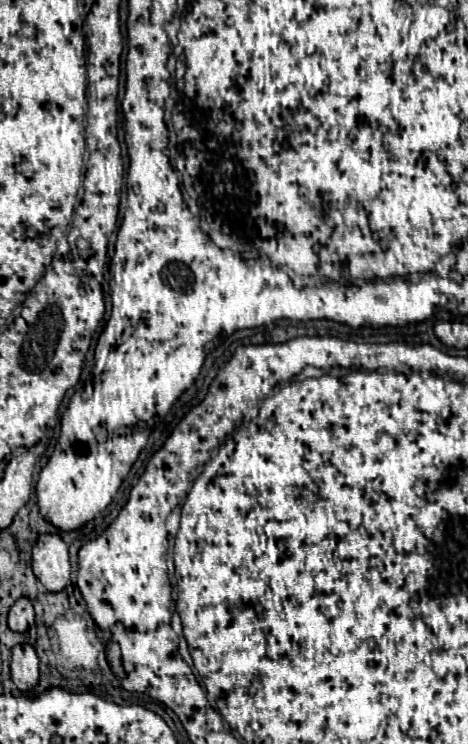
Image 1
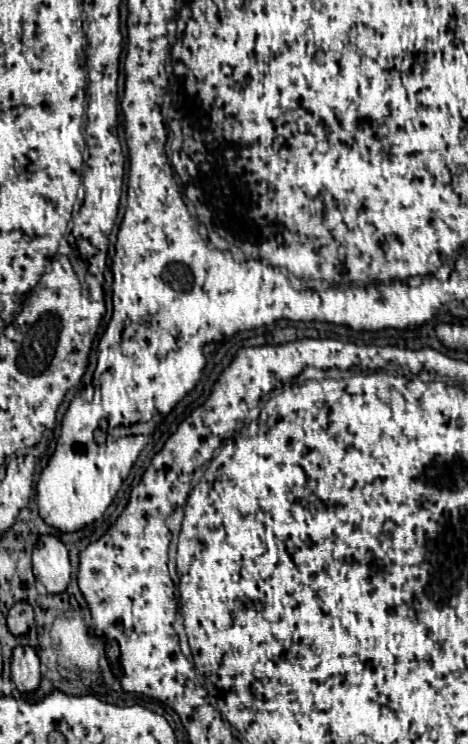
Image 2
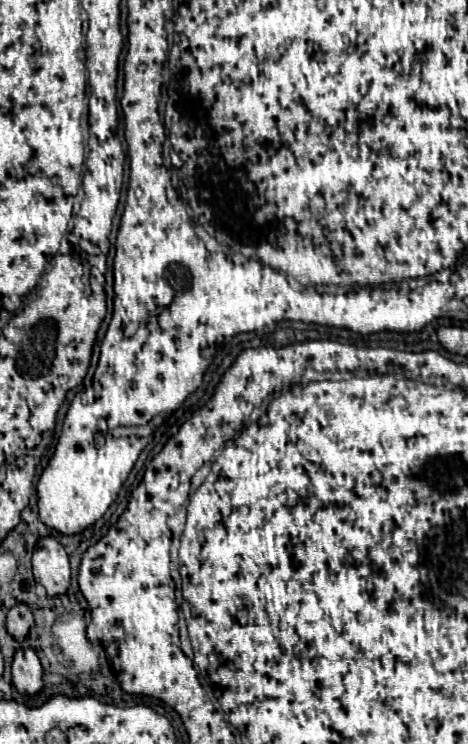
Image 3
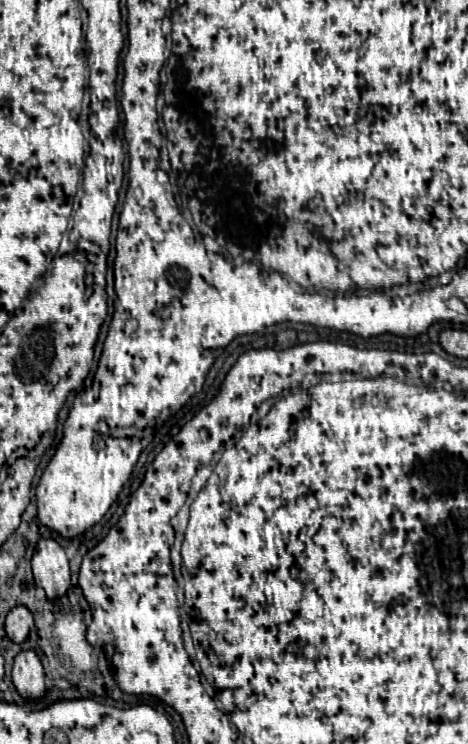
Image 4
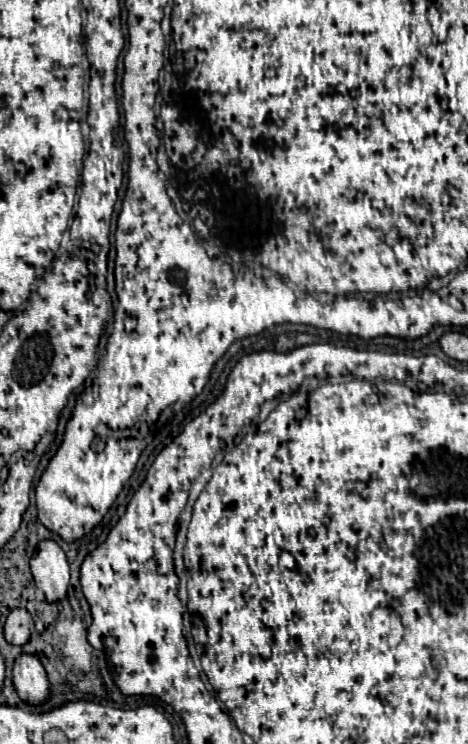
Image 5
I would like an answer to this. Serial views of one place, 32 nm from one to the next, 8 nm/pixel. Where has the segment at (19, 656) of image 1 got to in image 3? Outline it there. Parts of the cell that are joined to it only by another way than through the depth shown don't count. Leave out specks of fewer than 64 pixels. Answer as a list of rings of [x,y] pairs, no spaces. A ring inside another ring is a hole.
[[[20,648],[16,652],[12,662],[12,682],[22,696],[36,696],[44,688],[42,666],[32,648]]]

